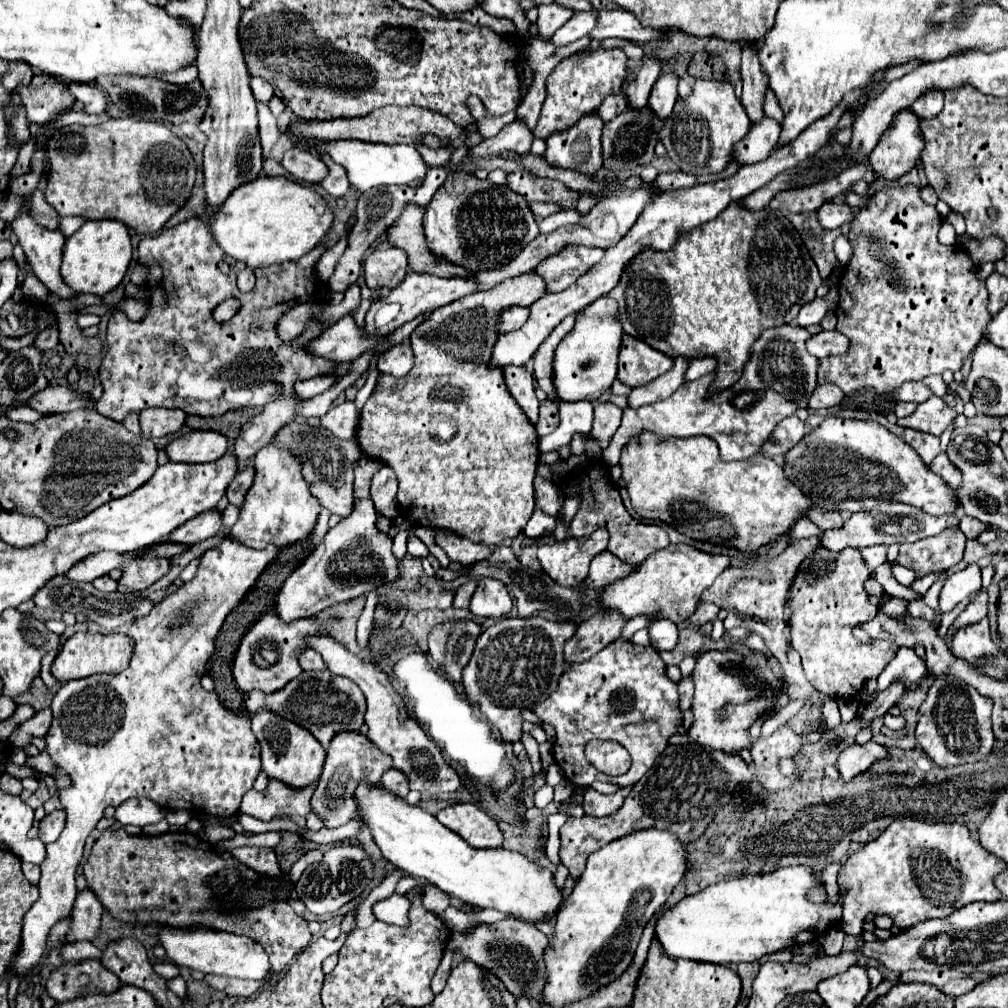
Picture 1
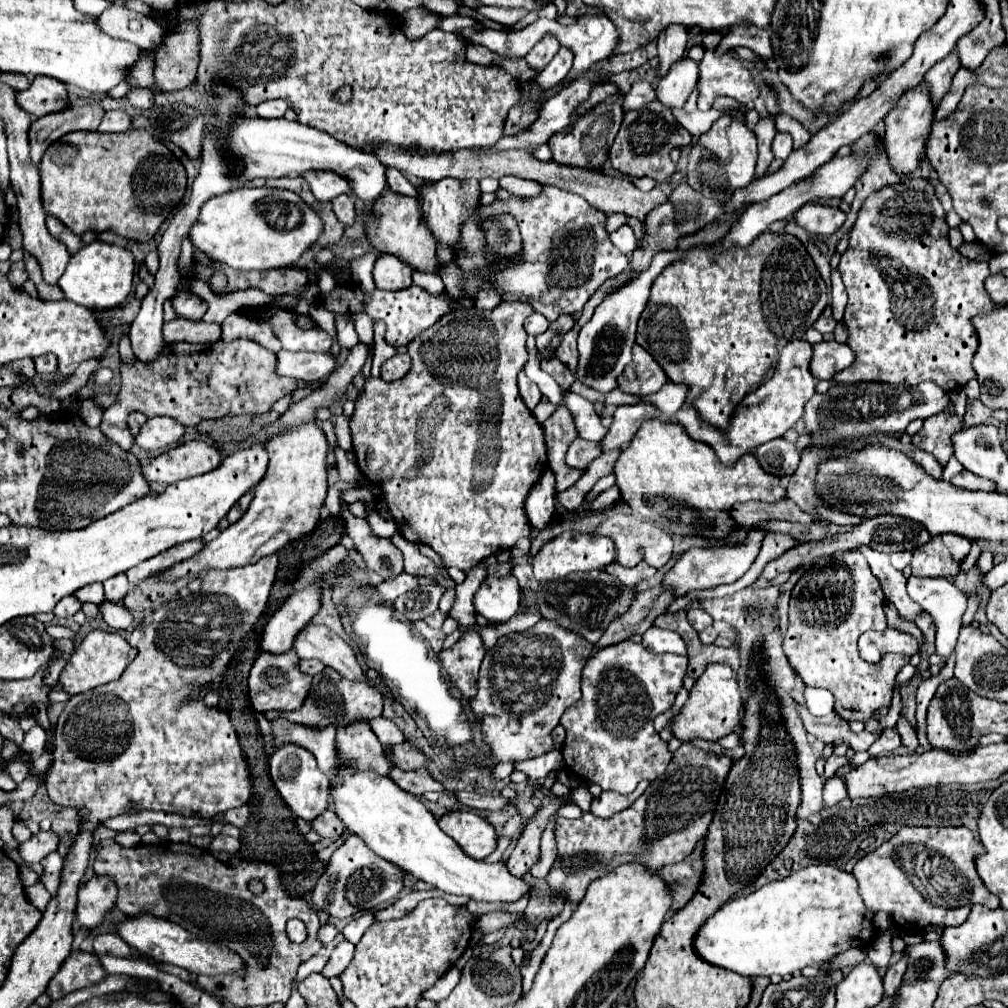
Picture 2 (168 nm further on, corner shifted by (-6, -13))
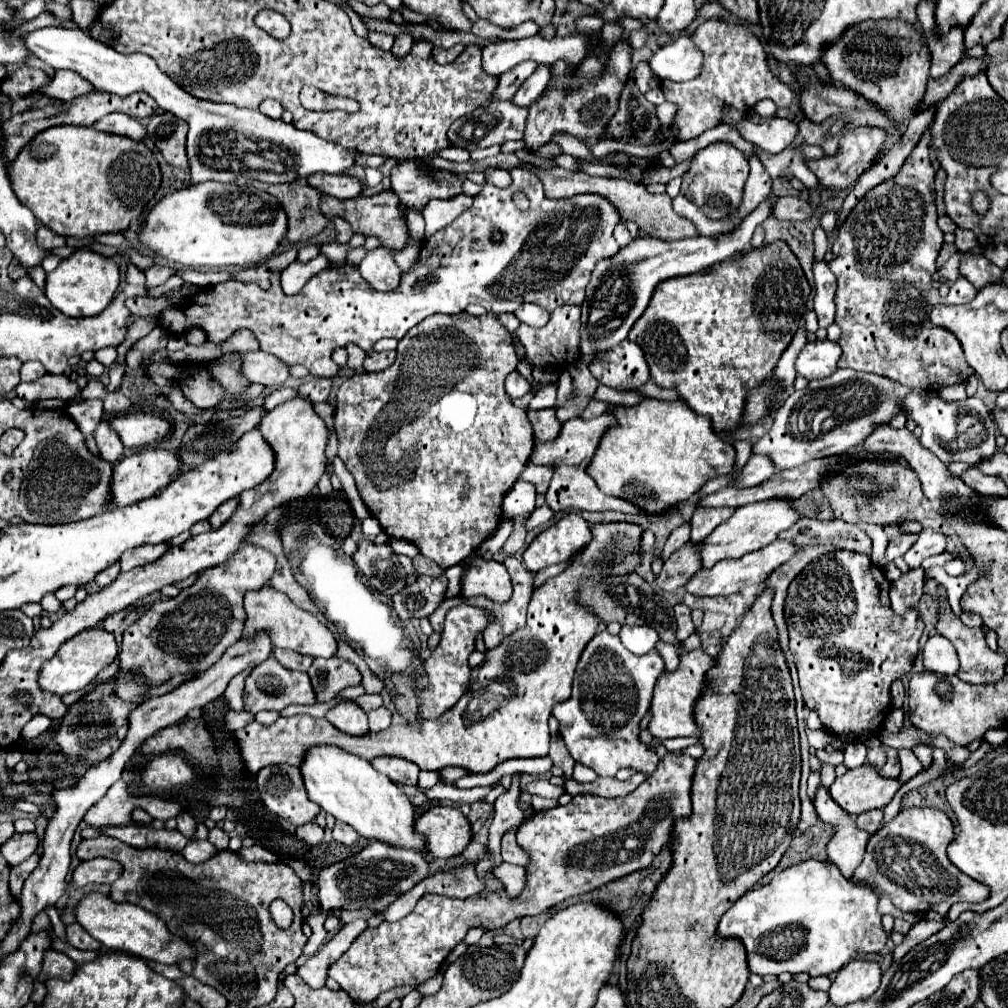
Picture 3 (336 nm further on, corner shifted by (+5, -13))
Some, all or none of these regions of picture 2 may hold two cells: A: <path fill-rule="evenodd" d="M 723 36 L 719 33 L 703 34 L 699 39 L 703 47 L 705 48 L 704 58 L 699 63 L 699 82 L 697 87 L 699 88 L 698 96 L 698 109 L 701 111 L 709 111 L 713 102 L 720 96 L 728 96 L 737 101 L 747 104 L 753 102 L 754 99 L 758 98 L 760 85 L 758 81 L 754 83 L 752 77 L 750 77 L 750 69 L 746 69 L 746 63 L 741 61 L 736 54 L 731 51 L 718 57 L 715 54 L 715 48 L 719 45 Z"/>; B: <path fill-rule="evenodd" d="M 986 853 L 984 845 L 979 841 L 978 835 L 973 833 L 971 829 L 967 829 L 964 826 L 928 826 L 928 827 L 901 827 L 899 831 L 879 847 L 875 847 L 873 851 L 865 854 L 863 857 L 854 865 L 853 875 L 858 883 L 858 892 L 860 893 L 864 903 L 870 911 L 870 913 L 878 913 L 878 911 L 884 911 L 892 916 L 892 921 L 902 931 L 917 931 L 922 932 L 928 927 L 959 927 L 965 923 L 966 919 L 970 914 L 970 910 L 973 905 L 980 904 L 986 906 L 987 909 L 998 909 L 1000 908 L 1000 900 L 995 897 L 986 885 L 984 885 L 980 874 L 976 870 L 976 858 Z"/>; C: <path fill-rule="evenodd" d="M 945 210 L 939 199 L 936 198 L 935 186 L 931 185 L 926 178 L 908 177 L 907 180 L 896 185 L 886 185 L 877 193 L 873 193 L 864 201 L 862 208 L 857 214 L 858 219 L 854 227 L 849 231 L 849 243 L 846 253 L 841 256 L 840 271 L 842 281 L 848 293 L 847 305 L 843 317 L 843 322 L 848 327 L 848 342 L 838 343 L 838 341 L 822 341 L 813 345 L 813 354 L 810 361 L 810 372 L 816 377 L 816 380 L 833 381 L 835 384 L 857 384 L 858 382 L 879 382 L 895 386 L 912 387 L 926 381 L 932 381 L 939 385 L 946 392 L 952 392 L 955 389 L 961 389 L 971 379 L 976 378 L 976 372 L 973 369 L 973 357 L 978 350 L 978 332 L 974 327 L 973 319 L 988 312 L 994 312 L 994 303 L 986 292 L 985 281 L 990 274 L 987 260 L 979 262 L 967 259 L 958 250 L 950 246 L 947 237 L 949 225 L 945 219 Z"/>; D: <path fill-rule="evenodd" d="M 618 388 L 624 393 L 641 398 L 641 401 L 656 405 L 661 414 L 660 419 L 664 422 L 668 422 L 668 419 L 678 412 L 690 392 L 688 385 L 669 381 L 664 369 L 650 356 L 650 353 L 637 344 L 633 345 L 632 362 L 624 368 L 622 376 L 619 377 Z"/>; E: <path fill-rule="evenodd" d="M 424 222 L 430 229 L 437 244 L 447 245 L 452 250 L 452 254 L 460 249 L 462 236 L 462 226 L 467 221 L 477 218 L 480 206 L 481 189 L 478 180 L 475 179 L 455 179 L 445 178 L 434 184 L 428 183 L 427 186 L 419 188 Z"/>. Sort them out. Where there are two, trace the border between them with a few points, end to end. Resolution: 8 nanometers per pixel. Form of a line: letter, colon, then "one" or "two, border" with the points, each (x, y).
A: one
B: one
C: two, border (847, 343), (855, 354), (853, 363), (839, 371), (832, 380)
D: two, border (669, 382), (658, 392), (640, 397)
E: one

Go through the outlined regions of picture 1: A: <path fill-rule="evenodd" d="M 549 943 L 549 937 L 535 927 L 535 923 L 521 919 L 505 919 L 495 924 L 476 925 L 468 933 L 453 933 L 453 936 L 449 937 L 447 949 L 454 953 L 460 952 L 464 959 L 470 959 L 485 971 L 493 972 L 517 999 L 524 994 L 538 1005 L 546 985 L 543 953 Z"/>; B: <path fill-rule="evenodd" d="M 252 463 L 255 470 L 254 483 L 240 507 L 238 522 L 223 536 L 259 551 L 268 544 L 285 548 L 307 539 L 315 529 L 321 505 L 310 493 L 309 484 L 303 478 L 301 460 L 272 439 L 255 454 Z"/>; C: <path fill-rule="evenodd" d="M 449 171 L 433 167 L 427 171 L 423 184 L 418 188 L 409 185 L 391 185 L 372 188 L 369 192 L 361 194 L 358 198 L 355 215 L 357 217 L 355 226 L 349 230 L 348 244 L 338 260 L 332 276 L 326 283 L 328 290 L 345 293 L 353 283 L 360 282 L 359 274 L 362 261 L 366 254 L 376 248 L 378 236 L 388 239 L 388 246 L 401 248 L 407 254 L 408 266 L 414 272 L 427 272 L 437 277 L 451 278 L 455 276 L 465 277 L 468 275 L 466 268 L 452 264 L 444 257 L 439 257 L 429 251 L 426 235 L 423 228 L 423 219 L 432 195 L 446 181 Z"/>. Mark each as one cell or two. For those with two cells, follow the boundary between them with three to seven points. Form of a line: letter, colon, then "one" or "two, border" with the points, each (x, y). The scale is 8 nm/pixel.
A: one
B: one
C: two, border (424, 207), (418, 203), (410, 202), (386, 231), (385, 237)

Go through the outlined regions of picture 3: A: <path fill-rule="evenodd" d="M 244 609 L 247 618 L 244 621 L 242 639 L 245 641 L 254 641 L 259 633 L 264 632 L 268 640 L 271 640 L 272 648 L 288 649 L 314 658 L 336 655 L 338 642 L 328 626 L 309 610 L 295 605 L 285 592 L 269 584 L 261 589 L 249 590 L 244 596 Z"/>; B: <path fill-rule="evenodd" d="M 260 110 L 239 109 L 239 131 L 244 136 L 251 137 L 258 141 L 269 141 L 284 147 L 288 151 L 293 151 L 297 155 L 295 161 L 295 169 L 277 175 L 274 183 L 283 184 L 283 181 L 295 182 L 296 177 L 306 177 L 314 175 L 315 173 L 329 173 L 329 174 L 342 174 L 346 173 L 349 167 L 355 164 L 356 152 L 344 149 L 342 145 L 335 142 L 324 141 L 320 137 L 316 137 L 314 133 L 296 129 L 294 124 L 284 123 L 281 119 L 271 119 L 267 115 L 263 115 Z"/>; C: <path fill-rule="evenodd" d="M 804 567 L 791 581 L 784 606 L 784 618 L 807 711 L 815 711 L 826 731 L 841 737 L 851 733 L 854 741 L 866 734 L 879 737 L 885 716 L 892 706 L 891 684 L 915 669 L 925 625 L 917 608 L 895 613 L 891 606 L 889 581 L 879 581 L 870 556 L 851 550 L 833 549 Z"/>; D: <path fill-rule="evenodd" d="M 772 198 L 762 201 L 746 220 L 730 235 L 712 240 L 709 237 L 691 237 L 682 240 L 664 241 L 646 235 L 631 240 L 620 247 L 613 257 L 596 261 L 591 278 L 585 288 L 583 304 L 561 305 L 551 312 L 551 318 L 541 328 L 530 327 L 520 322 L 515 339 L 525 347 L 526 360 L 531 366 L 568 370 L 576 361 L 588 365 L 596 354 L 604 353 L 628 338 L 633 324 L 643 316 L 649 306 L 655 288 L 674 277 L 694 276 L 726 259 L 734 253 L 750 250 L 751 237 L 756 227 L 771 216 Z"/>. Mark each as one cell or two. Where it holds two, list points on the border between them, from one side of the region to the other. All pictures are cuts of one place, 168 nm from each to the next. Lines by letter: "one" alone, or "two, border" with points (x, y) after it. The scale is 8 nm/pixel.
A: one
B: one
C: one
D: two, border (581, 306), (579, 318), (580, 359)

